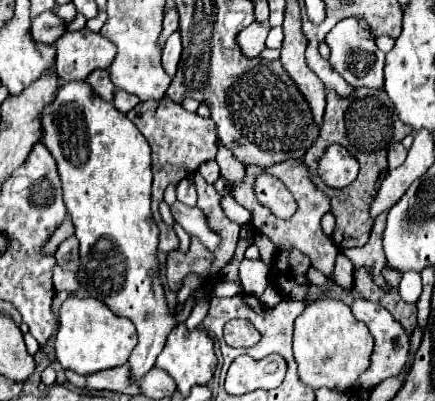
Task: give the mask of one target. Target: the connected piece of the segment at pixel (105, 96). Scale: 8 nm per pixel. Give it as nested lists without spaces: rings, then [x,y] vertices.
[[[94,70],[94,72],[86,78],[86,82],[90,84],[90,88],[92,88],[98,96],[102,96],[102,100],[112,102],[116,88],[110,84],[110,74],[108,74],[108,70]]]

